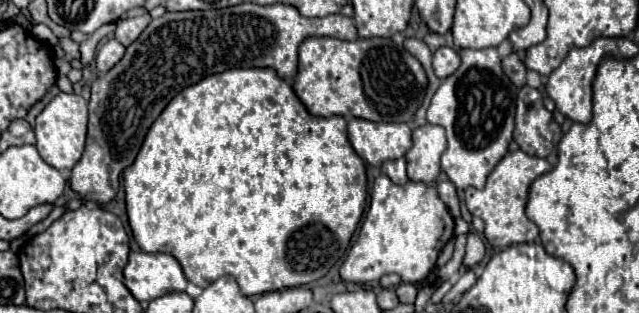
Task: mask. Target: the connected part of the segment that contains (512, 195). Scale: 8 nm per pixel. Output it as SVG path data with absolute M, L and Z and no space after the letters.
M513 151L507 153L489 173L487 185L483 189L465 189L465 205L471 215L477 215L485 221L485 237L493 247L507 247L511 243L533 243L539 237L537 225L525 215L525 205L533 179L551 169L553 167L547 159L539 159L523 151Z

